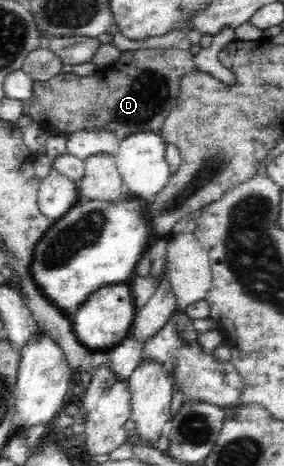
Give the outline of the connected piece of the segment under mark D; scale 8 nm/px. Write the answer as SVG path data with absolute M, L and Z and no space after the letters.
M127 50L121 52L117 63L105 70L101 84L97 88L97 76L79 77L73 73L56 74L48 81L34 81L34 91L29 100L22 101L22 114L38 122L50 134L60 132L69 135L87 128L106 128L112 130L119 141L123 141L129 134L140 133L143 130L157 133L169 110L179 96L180 78L196 69L194 56L190 50Z

